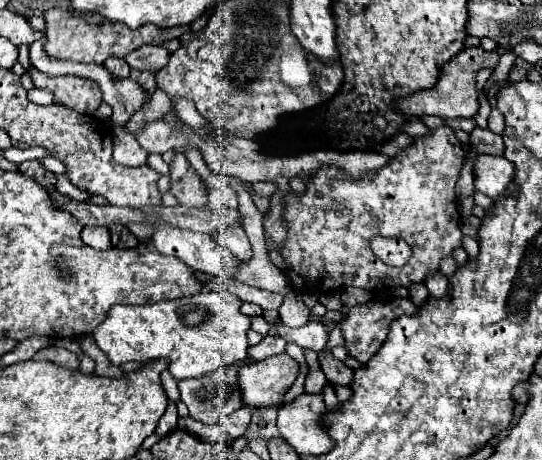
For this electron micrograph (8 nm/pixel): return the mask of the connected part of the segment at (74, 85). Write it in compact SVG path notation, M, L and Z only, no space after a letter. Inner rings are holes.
M34 66L28 70L36 88L48 88L56 96L56 104L72 108L82 114L94 114L102 102L102 94L98 92L98 84L94 80L76 78L76 76L46 76Z

